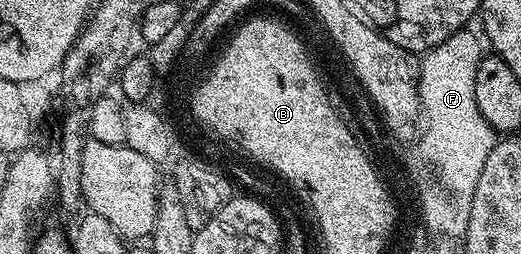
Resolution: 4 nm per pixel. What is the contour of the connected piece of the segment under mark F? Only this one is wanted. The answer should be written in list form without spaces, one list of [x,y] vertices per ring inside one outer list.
[[[462,30],[451,34],[439,46],[420,57],[421,73],[419,74],[419,98],[421,105],[429,110],[429,128],[427,138],[424,139],[424,153],[434,163],[433,171],[436,179],[445,188],[447,198],[431,204],[430,214],[433,224],[445,229],[445,232],[457,232],[461,236],[461,228],[467,226],[471,200],[475,194],[475,185],[479,182],[479,173],[483,170],[483,162],[487,162],[487,154],[491,154],[497,145],[499,136],[493,131],[489,119],[479,110],[475,103],[475,70],[479,70],[479,62],[483,55],[483,40],[470,30]]]

